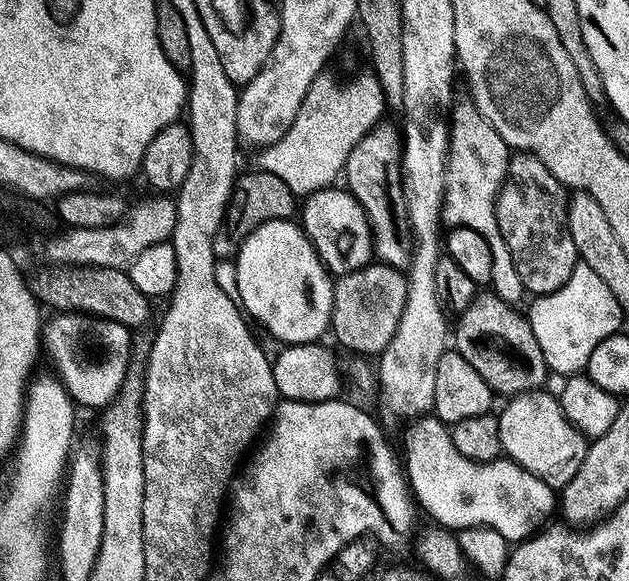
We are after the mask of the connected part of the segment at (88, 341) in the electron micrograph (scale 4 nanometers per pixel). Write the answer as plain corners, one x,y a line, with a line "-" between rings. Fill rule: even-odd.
60,311
42,325
42,349
56,364
55,376
60,378
77,406
85,405
95,411
111,405
120,394
130,372
132,337
122,323
106,321
91,313

